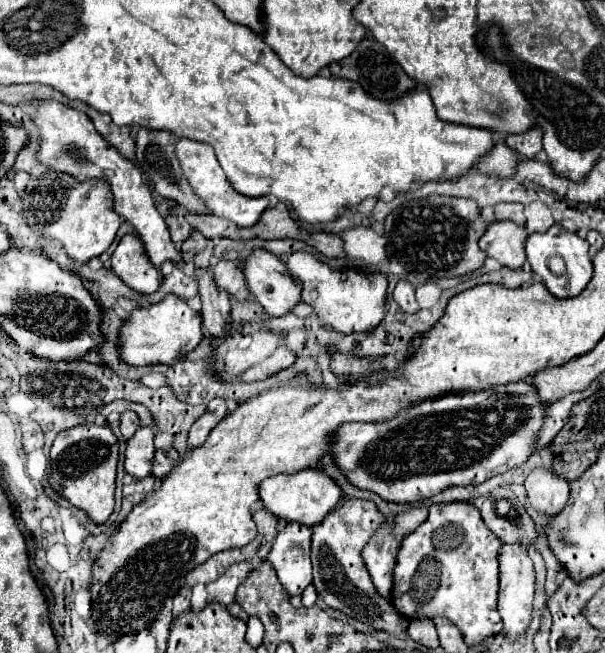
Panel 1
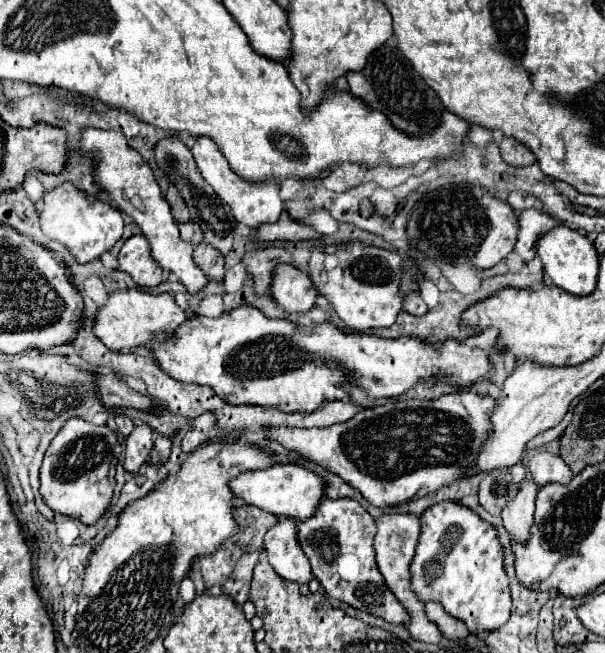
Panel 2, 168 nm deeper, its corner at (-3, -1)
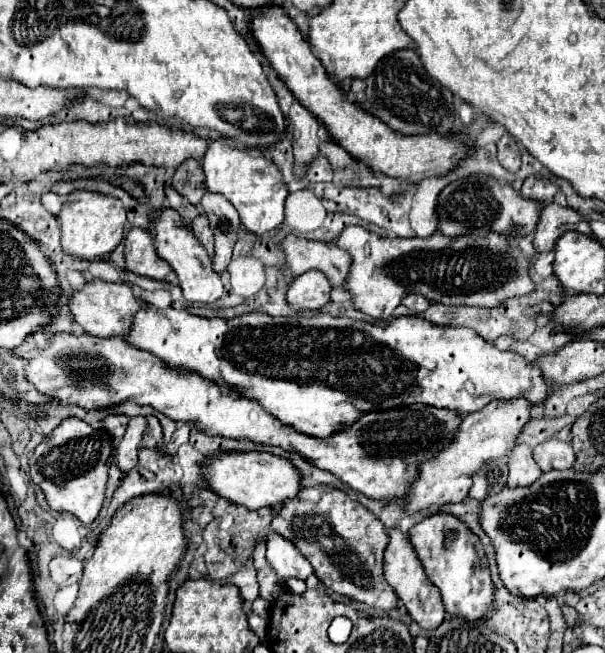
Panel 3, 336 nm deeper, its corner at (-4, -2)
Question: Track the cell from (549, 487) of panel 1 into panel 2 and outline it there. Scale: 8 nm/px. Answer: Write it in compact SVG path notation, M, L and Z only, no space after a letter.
M548 451L534 453L528 461L528 469L538 485L546 485L550 481L568 483L574 475L572 469L566 465L566 461L560 455L548 453Z

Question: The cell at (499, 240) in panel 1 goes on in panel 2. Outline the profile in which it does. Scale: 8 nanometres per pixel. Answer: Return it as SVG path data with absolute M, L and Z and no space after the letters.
M526 209L518 219L518 241L514 247L514 253L518 253L524 261L532 261L536 257L536 245L538 239L552 227L556 227L560 221L550 217L544 209Z

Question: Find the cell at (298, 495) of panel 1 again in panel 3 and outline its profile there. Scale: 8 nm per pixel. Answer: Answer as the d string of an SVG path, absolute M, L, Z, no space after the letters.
M229 452L203 464L203 478L215 494L249 510L283 506L301 492L301 474L293 462L267 452Z

